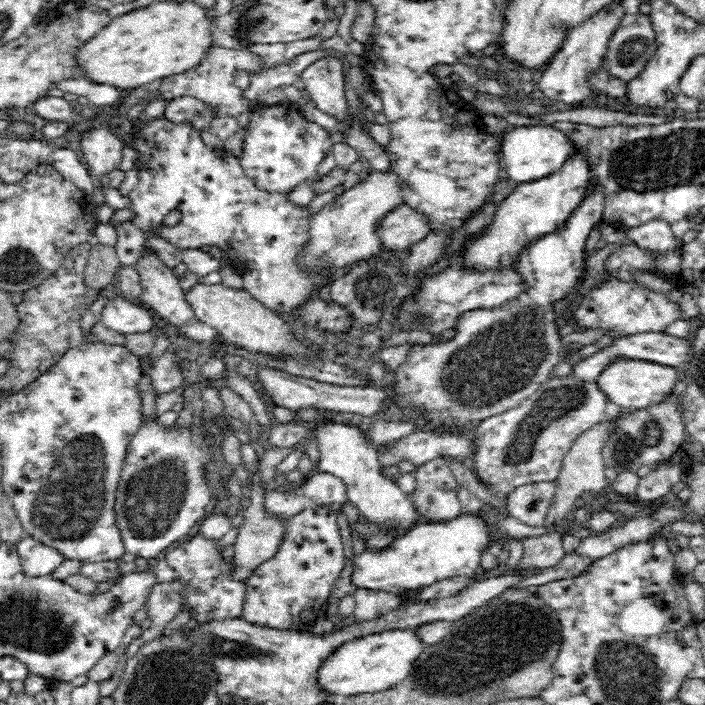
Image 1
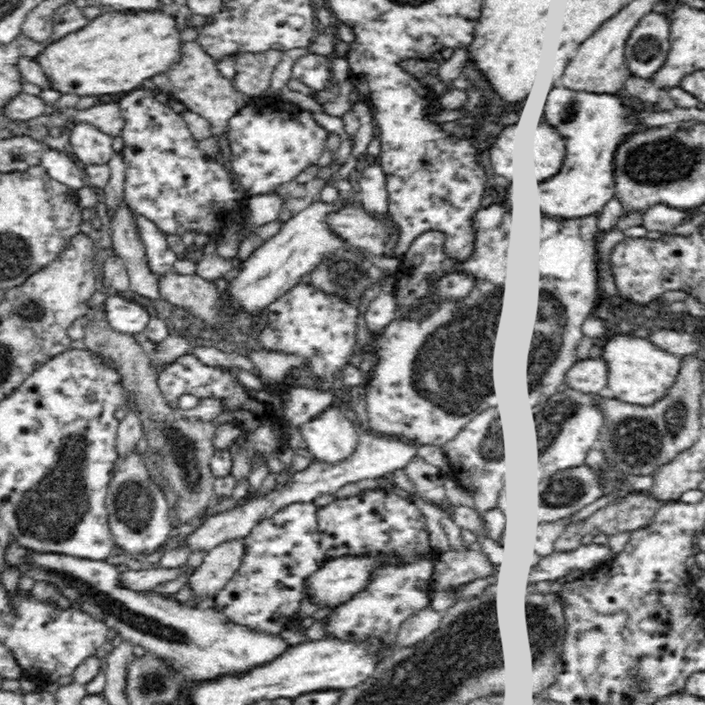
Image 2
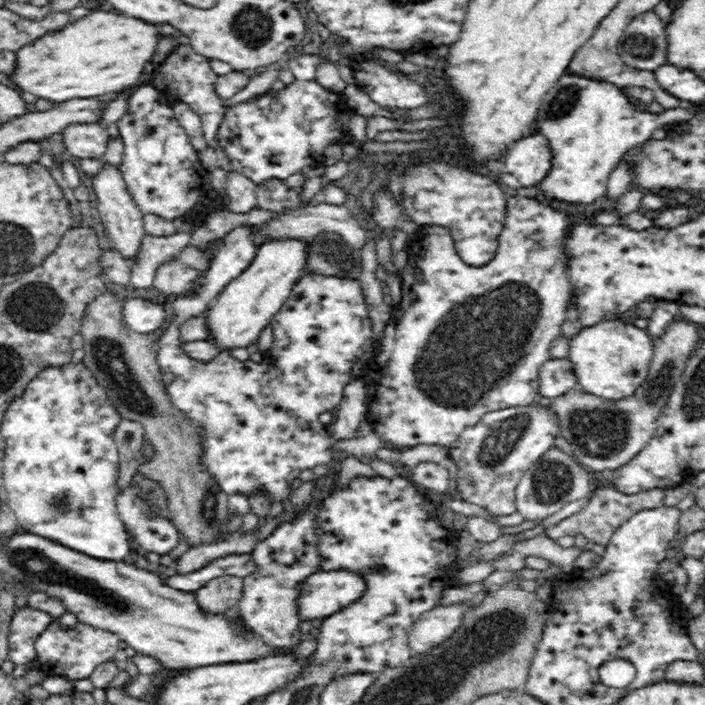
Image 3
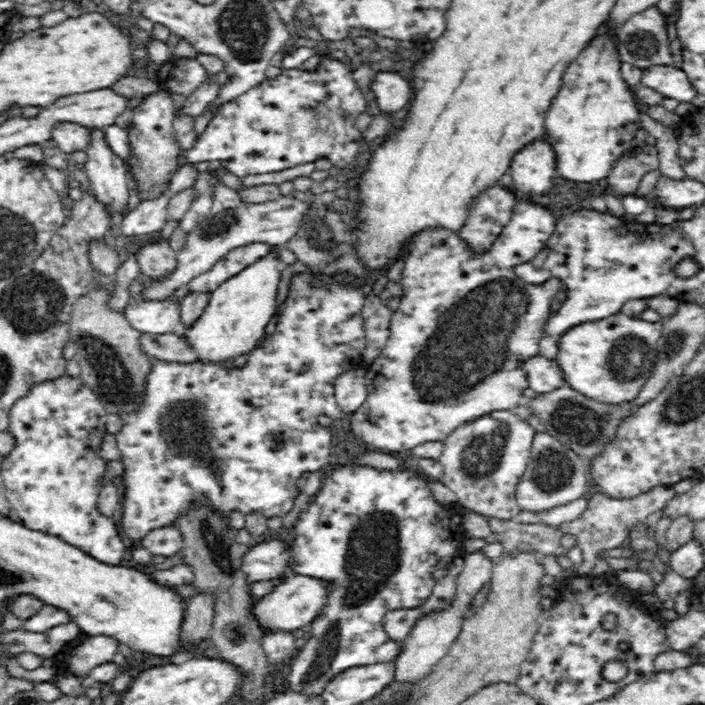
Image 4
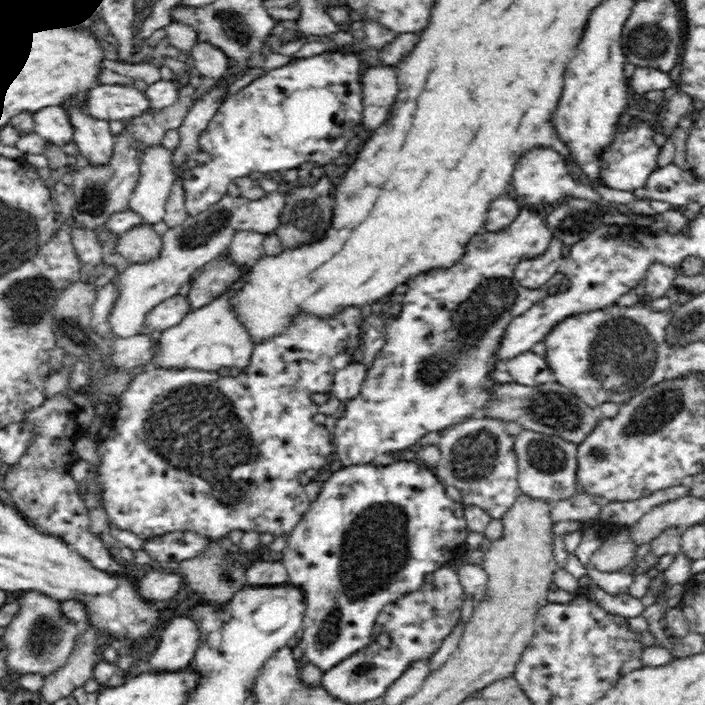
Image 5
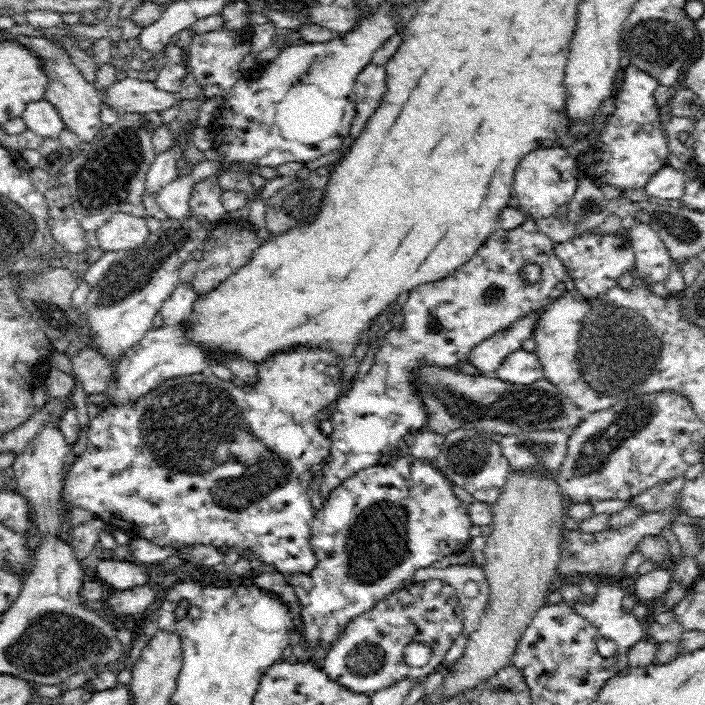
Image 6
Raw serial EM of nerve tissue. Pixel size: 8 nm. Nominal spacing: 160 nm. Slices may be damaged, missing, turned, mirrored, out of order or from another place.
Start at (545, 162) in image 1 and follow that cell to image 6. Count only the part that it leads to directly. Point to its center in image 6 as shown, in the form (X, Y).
(546, 180)

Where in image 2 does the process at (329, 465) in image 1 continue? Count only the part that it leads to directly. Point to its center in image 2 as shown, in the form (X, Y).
(331, 439)

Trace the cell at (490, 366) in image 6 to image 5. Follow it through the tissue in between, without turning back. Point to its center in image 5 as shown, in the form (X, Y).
(614, 259)

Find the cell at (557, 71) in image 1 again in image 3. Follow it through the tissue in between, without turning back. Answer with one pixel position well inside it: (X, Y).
(598, 59)

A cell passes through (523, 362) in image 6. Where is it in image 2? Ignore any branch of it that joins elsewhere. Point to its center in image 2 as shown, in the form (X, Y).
(589, 376)

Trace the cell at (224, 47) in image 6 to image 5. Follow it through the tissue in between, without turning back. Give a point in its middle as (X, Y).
(213, 63)

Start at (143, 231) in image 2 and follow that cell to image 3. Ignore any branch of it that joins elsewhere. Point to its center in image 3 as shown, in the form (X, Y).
(155, 251)

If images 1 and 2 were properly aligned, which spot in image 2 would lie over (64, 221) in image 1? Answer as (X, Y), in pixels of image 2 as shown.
(61, 221)

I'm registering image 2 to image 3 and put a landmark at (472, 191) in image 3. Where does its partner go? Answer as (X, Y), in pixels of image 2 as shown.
(460, 190)

